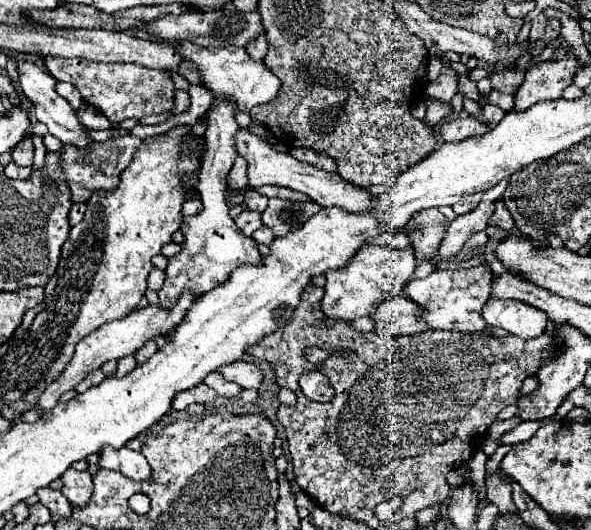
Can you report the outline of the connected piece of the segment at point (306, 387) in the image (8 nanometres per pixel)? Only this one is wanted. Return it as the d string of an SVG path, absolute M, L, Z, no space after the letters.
M320 371L304 373L299 379L299 385L304 395L311 401L330 401L334 395L330 381Z

